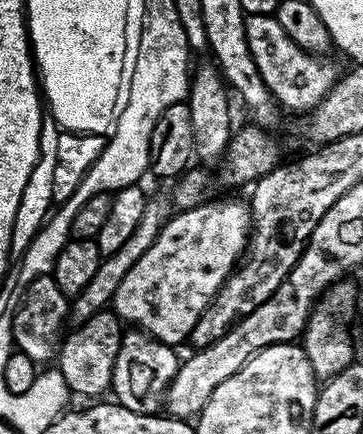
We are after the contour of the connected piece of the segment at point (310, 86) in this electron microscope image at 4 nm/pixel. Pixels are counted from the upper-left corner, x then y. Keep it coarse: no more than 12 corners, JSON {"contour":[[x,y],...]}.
{"contour":[[248,16],[249,54],[286,111],[334,87],[331,58],[301,50],[274,16]]}

